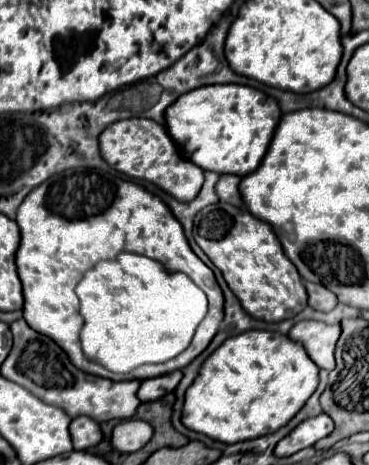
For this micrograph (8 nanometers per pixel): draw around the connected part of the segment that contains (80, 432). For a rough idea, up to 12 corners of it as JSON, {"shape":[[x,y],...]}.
{"shape":[[75,417],[69,425],[73,449],[101,443],[103,433],[91,417]]}

